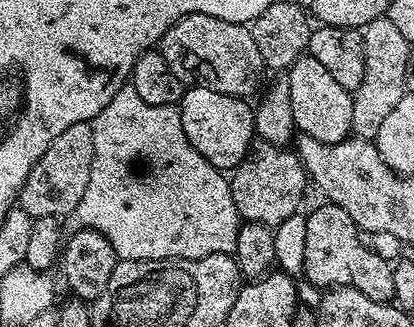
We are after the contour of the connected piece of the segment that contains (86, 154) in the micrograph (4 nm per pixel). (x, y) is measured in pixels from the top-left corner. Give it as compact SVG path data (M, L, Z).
M90 121L73 123L69 131L61 131L53 143L37 159L33 171L29 171L29 179L19 189L17 205L32 219L37 217L66 218L74 214L77 203L85 195L85 187L89 187L89 171L93 167L93 131Z

